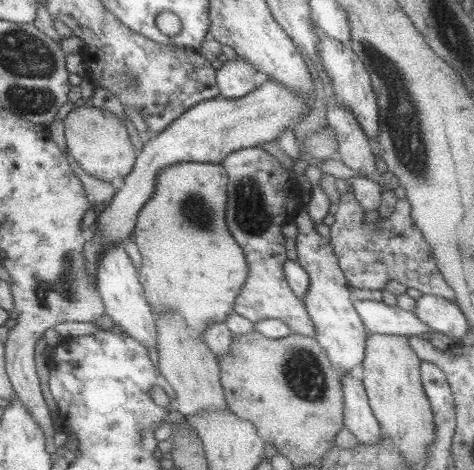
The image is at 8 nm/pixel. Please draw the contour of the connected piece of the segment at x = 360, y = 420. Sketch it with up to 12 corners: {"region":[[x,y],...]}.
{"region":[[341,374],[343,423],[360,444],[377,443],[382,428],[363,382]]}

